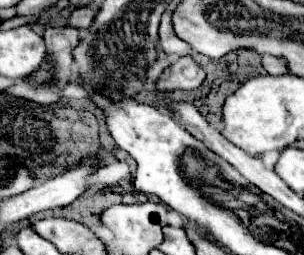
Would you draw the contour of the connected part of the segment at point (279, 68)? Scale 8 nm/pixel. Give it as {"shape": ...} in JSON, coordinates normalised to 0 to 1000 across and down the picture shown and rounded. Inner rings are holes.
{"shape":[[[862,216],[862,263],[868,263],[888,294],[934,294],[934,286],[947,286],[947,247],[934,247],[928,224]]]}

